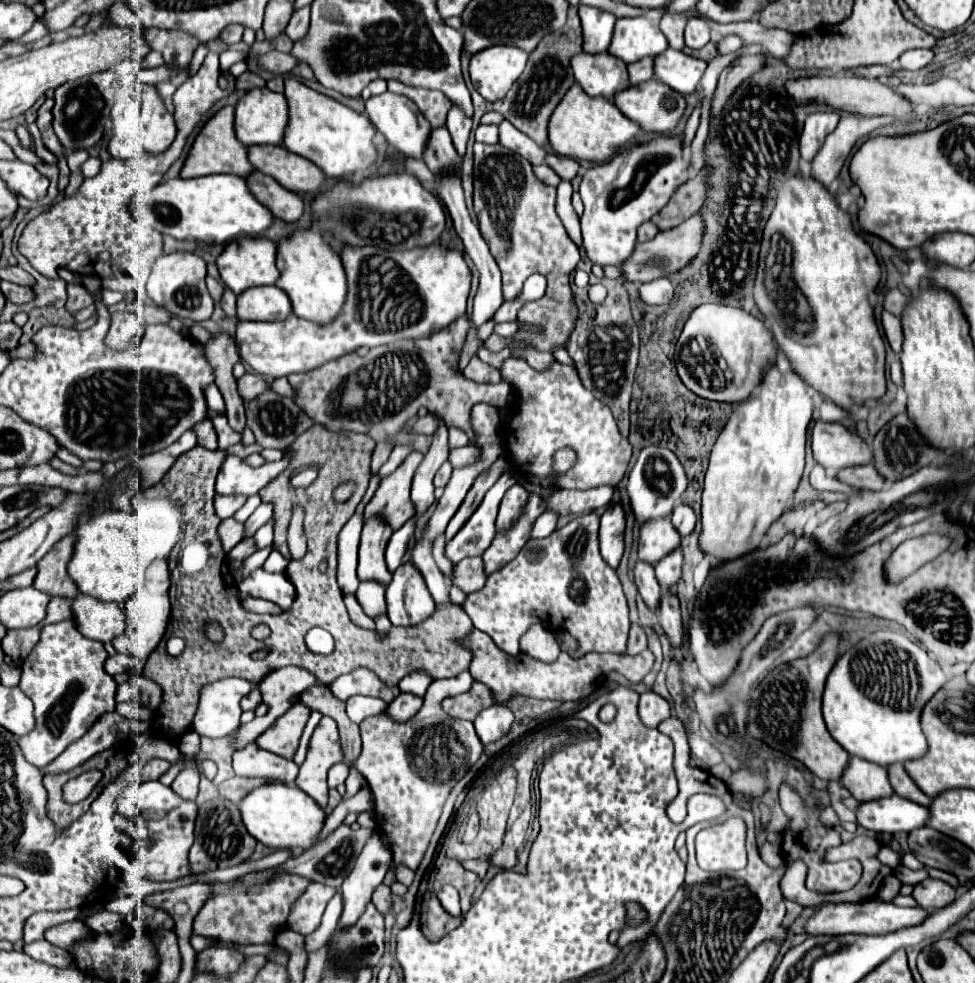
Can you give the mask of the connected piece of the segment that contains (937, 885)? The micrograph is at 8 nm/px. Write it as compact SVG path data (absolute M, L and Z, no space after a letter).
M927 878L913 888L911 896L925 910L939 910L941 906L947 906L949 902L953 902L953 898L957 898L957 890L943 880Z

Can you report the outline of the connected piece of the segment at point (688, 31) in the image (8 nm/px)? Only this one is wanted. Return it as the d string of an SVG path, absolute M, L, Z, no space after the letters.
M689 18L685 26L685 44L689 48L703 48L709 42L709 26L701 22L701 18Z

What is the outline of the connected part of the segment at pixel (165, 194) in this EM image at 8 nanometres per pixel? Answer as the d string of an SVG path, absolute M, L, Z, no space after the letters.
M215 174L215 176L201 176L193 180L183 180L183 178L171 178L167 182L157 184L153 190L149 190L143 196L133 196L129 202L129 212L135 220L139 220L139 210L143 218L143 210L151 214L151 228L155 228L161 234L173 236L177 240L201 240L205 244L225 244L231 242L237 236L261 236L273 222L273 214L253 198L249 192L245 180L241 176L233 174Z

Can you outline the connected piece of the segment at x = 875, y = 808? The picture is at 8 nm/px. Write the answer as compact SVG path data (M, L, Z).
M897 794L857 806L857 824L873 832L911 832L925 826L927 818L929 810L925 806L913 804Z

